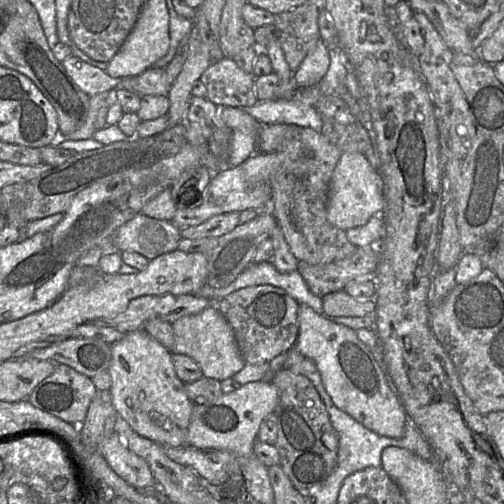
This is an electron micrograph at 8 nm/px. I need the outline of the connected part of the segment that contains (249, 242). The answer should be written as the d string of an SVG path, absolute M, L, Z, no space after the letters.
M269 211L244 224L238 225L233 231L220 237L184 239L179 241L178 250L188 253L200 252L207 258L208 276L207 284L213 288L223 288L234 282L237 277L254 263L254 256L259 244L270 238L277 226L277 221Z

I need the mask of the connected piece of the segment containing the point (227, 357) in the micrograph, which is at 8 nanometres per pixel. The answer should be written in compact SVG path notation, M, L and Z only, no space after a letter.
M209 306L198 314L181 317L171 325L175 338L172 353L192 358L201 368L204 377L222 382L245 367L234 331L216 306Z

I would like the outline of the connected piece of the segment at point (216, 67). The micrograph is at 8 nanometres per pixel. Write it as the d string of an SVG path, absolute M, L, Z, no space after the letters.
M232 58L211 65L200 77L207 88L206 99L216 106L243 108L258 102L256 78L241 69Z

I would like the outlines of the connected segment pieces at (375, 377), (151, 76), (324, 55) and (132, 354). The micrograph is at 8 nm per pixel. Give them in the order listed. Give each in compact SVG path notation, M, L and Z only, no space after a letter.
M300 304L299 333L293 348L315 363L325 390L336 407L379 435L402 437L410 419L401 399L390 389L371 349L360 341L355 330Z
M152 67L138 76L121 78L118 88L143 97L167 95L171 84L164 69Z
M322 39L294 73L294 80L299 89L317 86L326 75L329 65L330 55L328 45Z
M143 329L126 333L111 347L112 358L108 372L112 380L110 388L112 404L117 413L142 437L162 446L188 445L187 431L193 411L193 403L186 394L185 383L176 375L172 353Z

